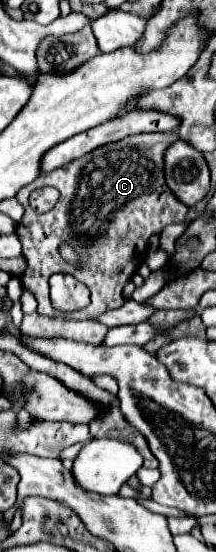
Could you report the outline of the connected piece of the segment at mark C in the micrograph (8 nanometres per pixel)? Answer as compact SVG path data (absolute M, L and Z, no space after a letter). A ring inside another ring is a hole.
M134 108L114 120L108 120L106 124L80 132L80 136L58 144L52 152L48 152L48 156L44 156L44 172L48 174L40 174L40 180L34 180L16 194L18 202L26 208L24 218L16 226L16 236L22 242L22 252L28 262L22 284L36 296L38 312L44 312L46 316L90 320L92 316L100 316L102 312L124 304L122 288L138 270L138 264L146 260L148 238L162 232L166 224L184 222L188 214L188 206L180 204L164 180L164 152L178 140L178 134L172 132L178 130L178 126L178 116L154 108ZM112 140L120 142L108 144ZM44 186L58 188L60 200L50 212L36 216L36 210L28 204L28 196L32 190ZM62 242L68 242L76 250L80 266L64 262L60 256ZM54 272L66 272L84 282L90 288L92 302L76 312L58 312L52 308L48 278Z

